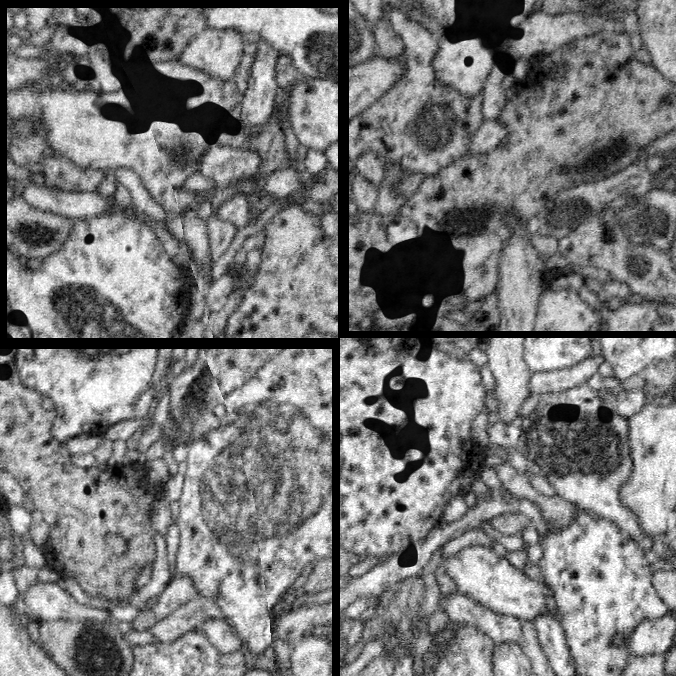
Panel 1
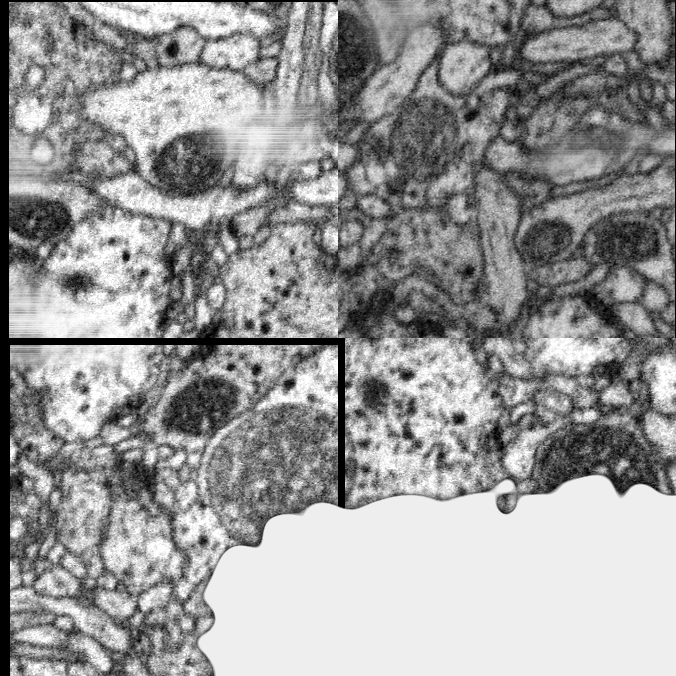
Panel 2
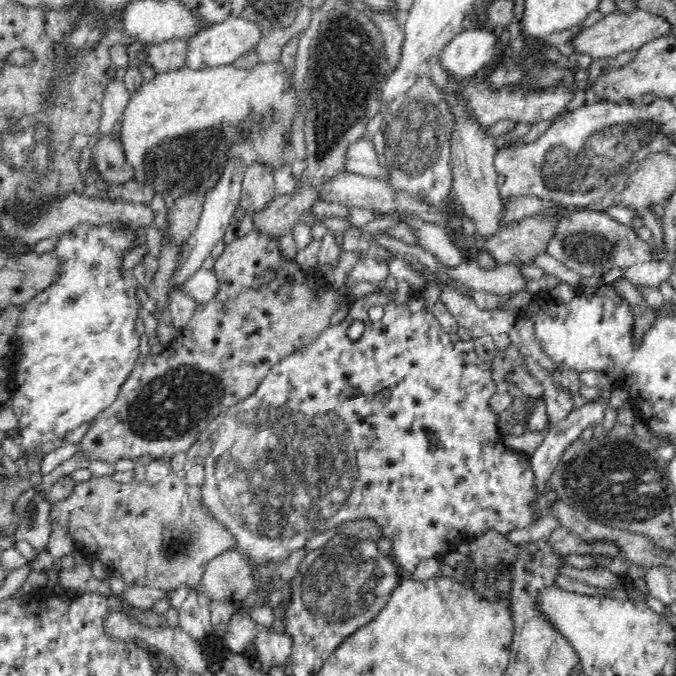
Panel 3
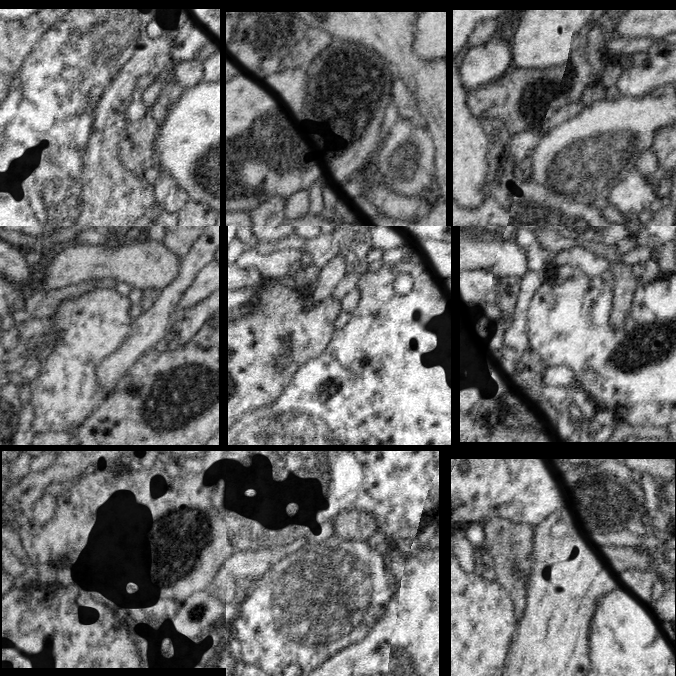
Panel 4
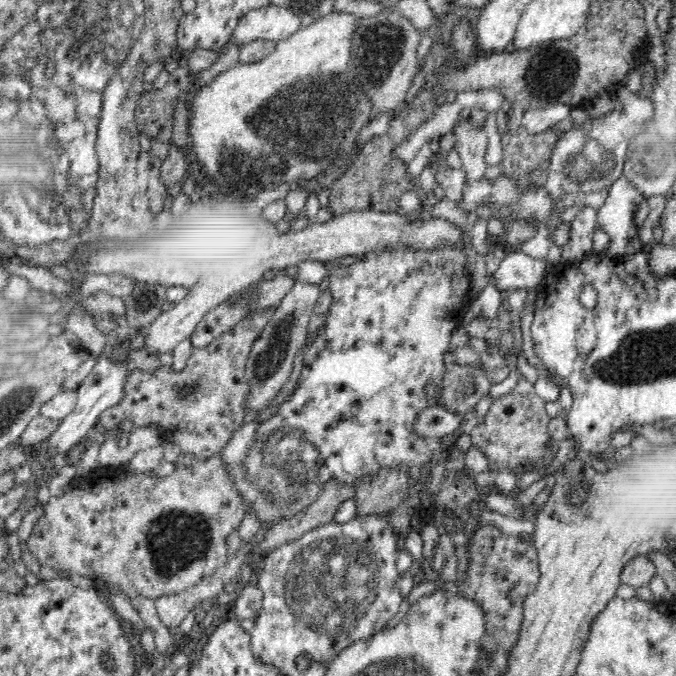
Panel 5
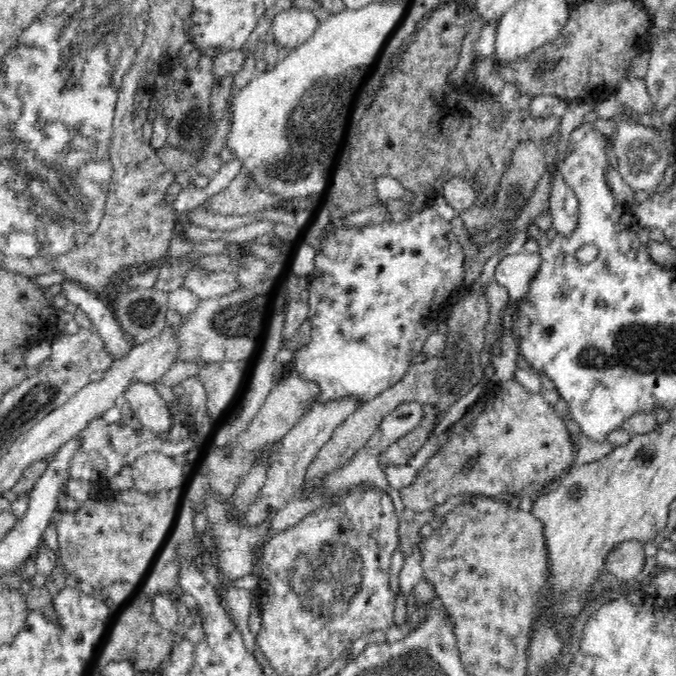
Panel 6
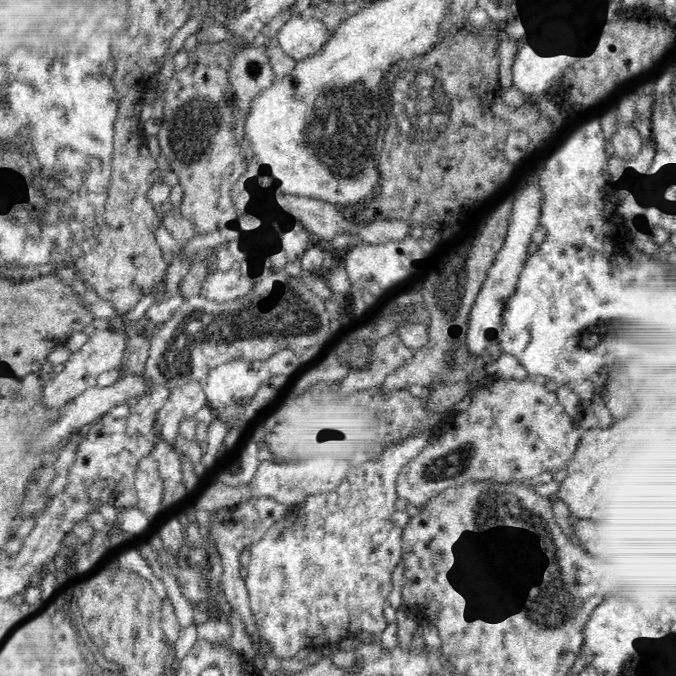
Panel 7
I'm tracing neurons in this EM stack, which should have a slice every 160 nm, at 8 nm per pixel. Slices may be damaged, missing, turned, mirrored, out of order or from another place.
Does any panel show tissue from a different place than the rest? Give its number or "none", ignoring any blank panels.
none

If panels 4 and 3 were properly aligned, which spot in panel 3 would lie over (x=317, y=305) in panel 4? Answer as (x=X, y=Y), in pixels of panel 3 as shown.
(x=296, y=311)

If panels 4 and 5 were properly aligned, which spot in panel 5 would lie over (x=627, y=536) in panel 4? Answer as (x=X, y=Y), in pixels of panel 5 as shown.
(x=639, y=531)

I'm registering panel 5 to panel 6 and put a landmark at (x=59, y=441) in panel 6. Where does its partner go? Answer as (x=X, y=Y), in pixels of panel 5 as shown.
(x=49, y=436)

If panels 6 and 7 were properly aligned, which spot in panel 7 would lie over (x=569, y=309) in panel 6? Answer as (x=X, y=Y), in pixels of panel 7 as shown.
(x=564, y=300)

